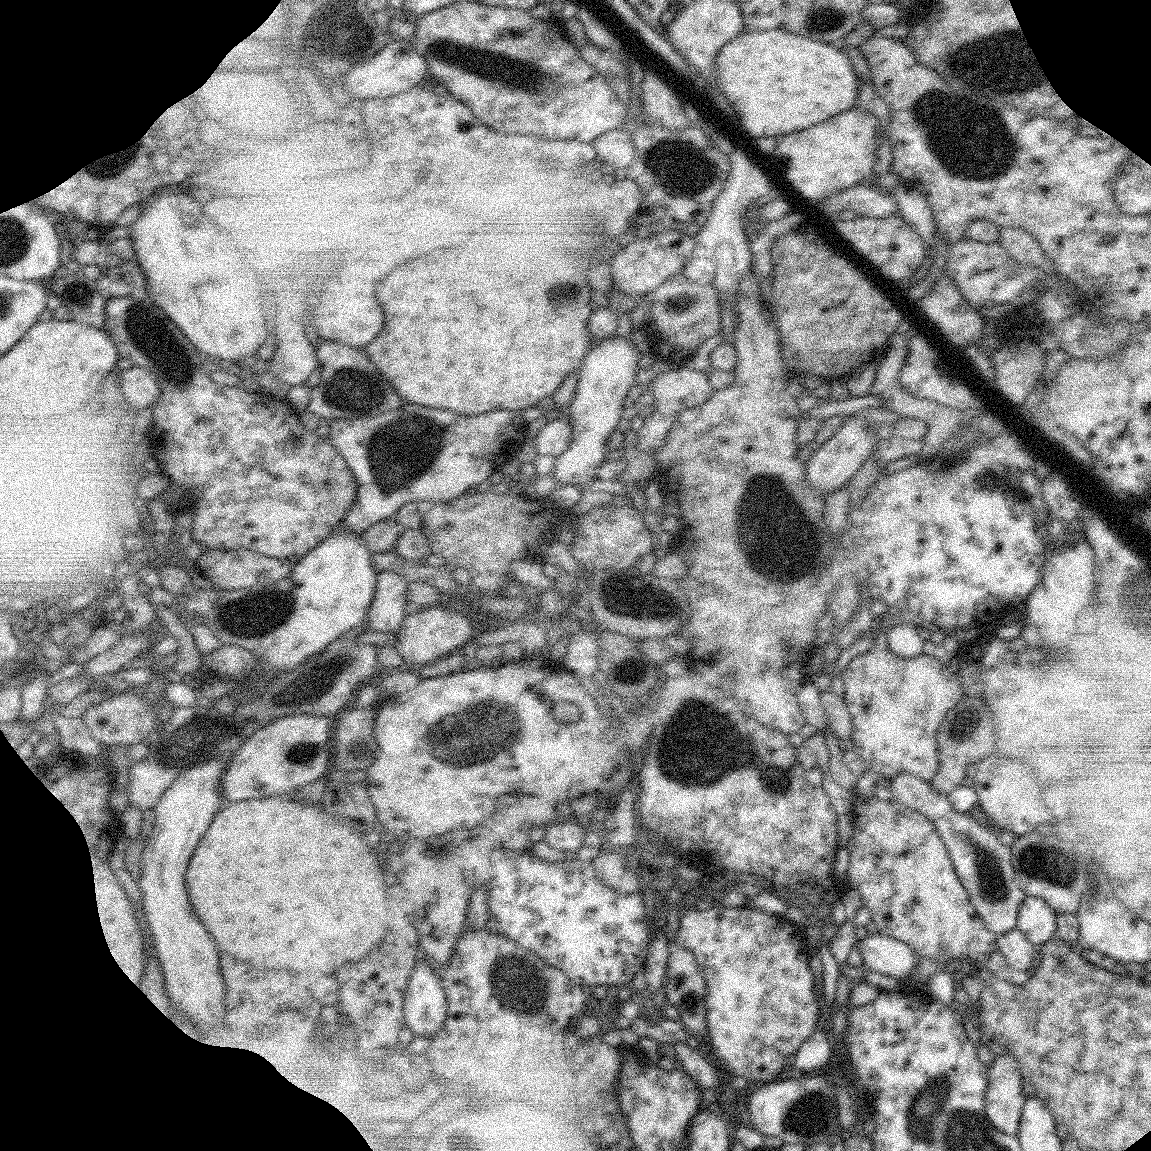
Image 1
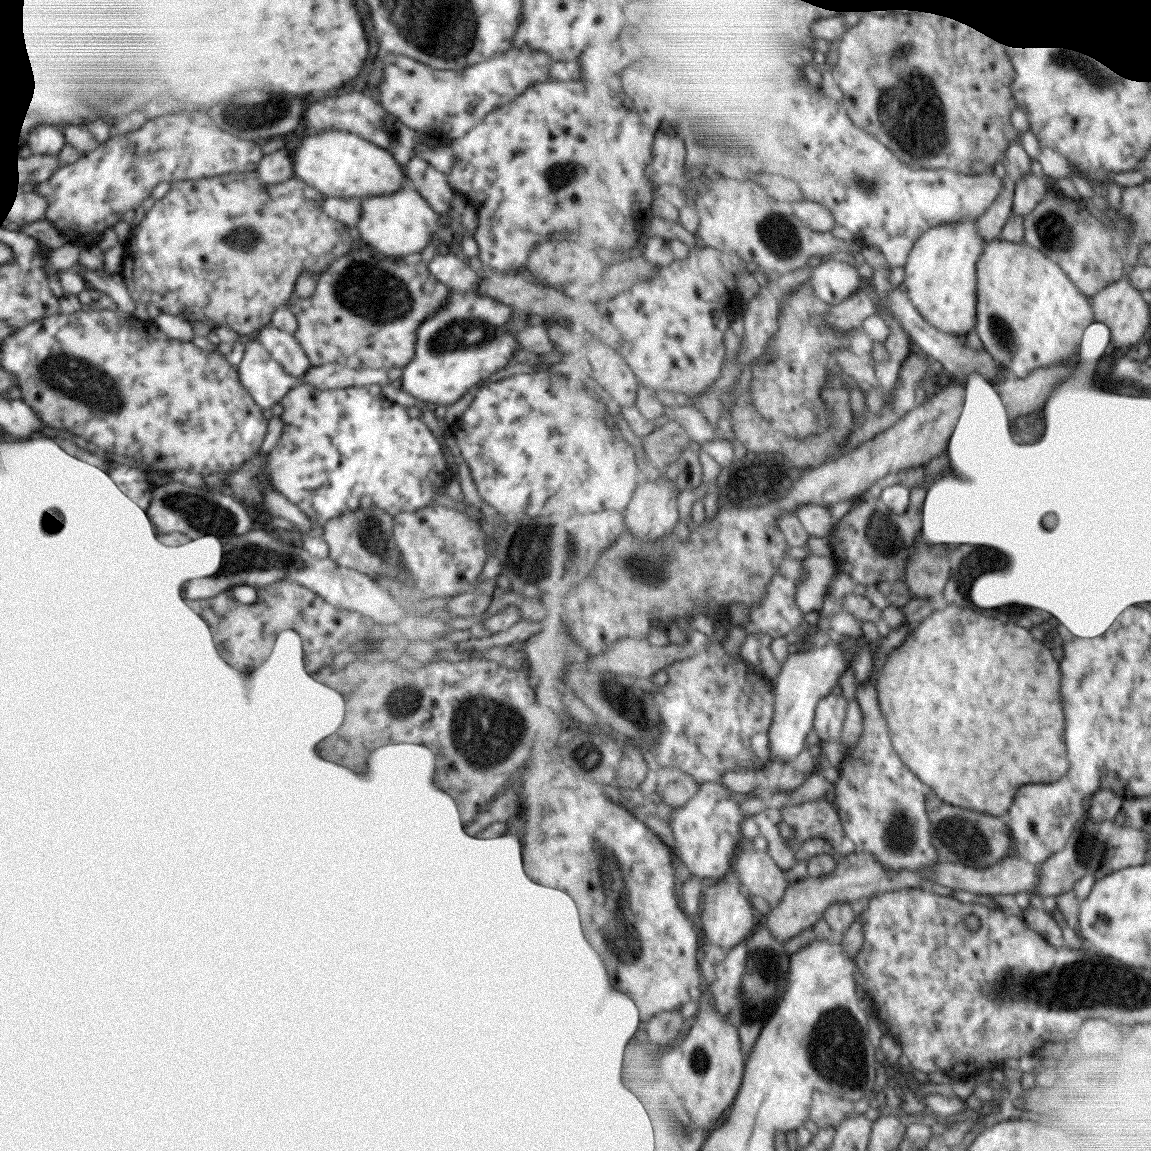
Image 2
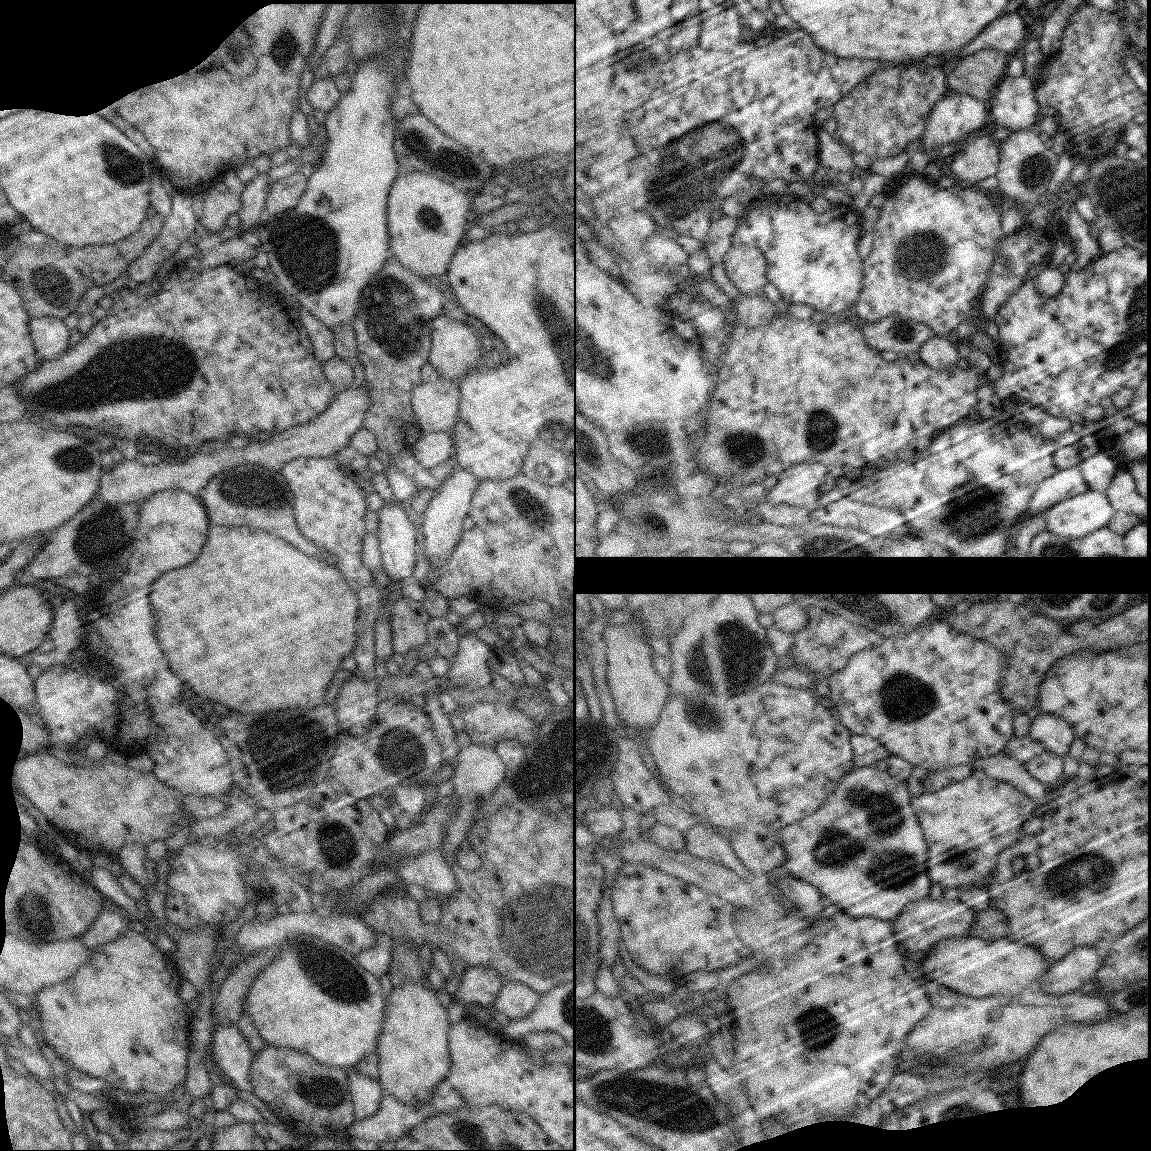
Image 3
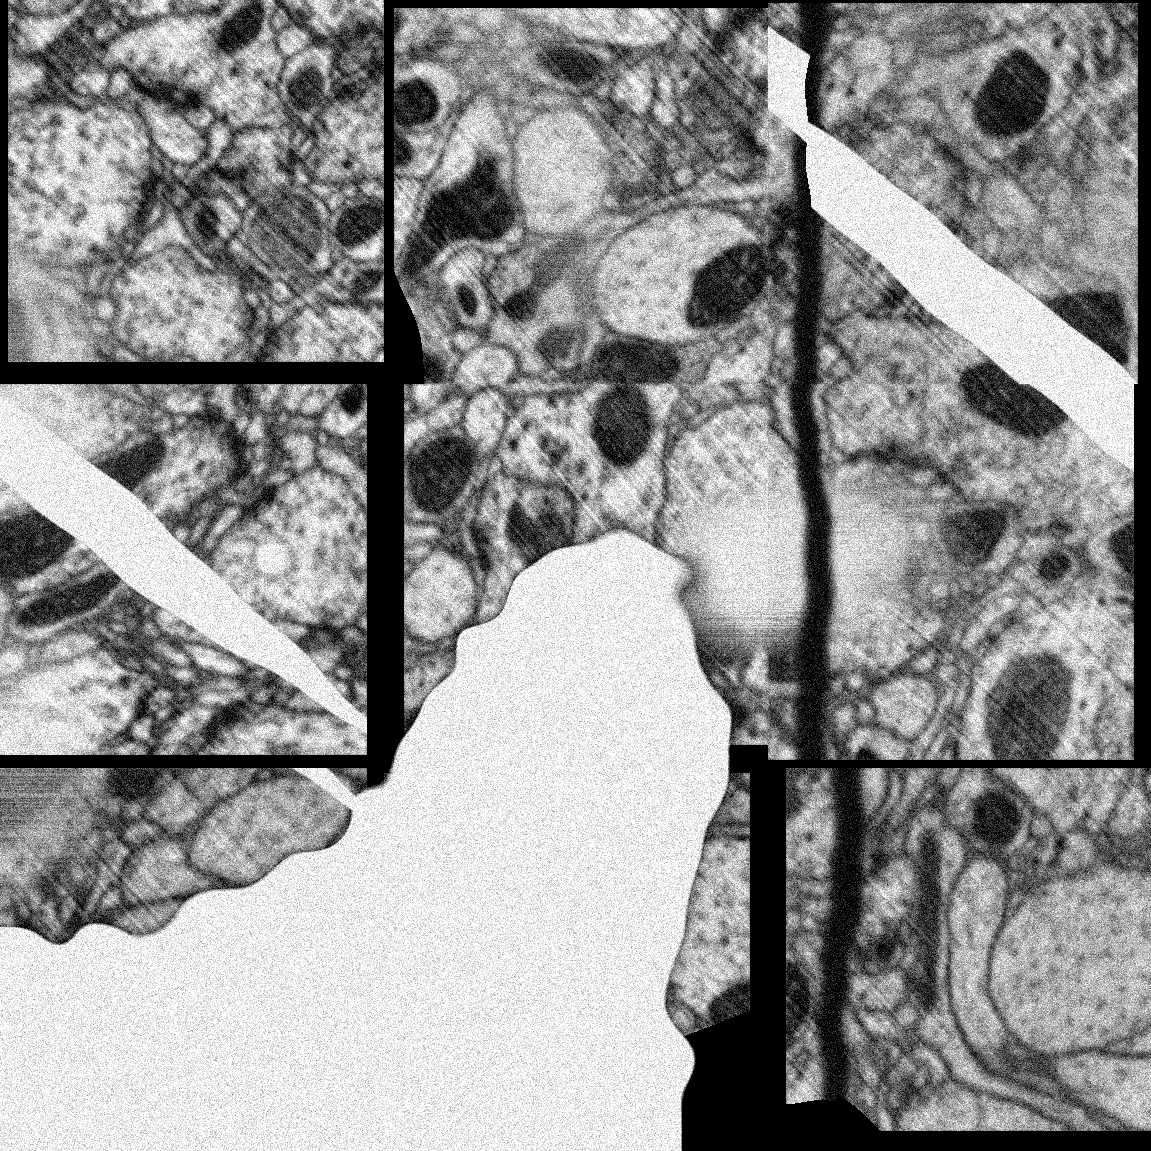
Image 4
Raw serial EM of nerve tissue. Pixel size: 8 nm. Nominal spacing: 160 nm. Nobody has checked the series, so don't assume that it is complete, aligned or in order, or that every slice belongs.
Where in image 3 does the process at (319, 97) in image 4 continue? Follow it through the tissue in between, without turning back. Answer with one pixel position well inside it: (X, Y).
(1057, 734)

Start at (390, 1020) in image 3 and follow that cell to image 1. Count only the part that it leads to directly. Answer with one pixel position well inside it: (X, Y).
(833, 154)

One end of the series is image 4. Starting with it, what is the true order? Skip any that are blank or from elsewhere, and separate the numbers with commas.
4, 1, 2, 3

